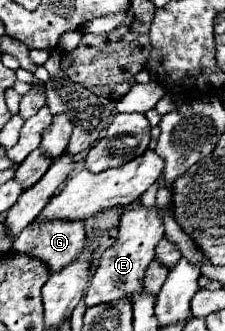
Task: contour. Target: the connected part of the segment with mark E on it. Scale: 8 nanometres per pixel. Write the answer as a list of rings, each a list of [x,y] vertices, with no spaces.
[[[143,204],[137,208],[125,210],[119,222],[119,236],[111,248],[103,252],[99,258],[99,266],[93,274],[93,280],[85,294],[87,308],[97,304],[111,304],[115,300],[133,300],[139,292],[143,292],[143,278],[147,266],[155,260],[155,248],[163,238],[163,222],[157,216],[157,210],[147,210]]]

